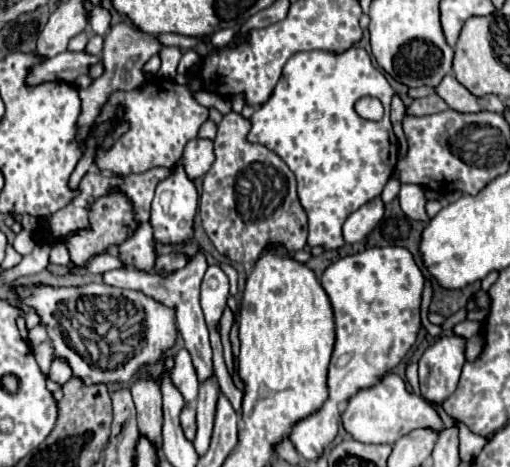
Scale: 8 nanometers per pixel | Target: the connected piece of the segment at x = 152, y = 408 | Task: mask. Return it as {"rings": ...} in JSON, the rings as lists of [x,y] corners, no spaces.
{"rings":[[[137,380],[131,384],[133,402],[137,406],[139,434],[145,436],[155,448],[161,448],[163,436],[163,410],[161,410],[161,390],[155,380]]]}

